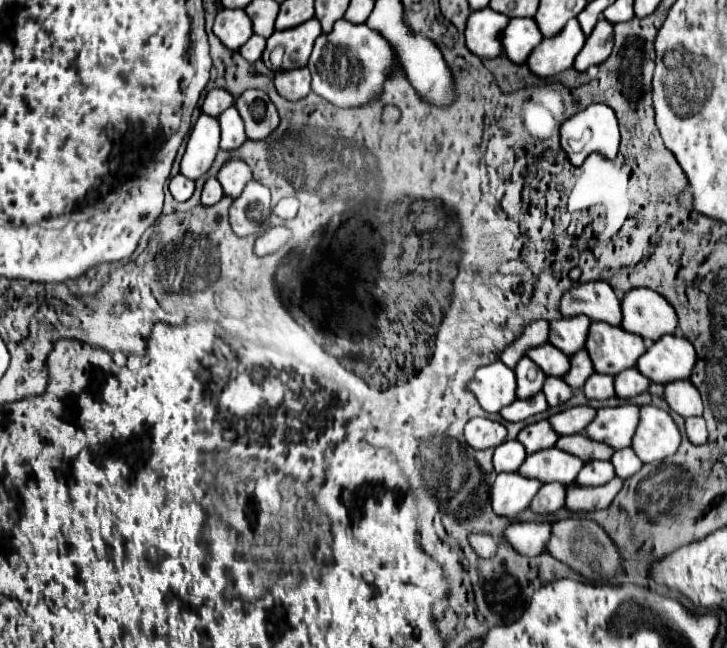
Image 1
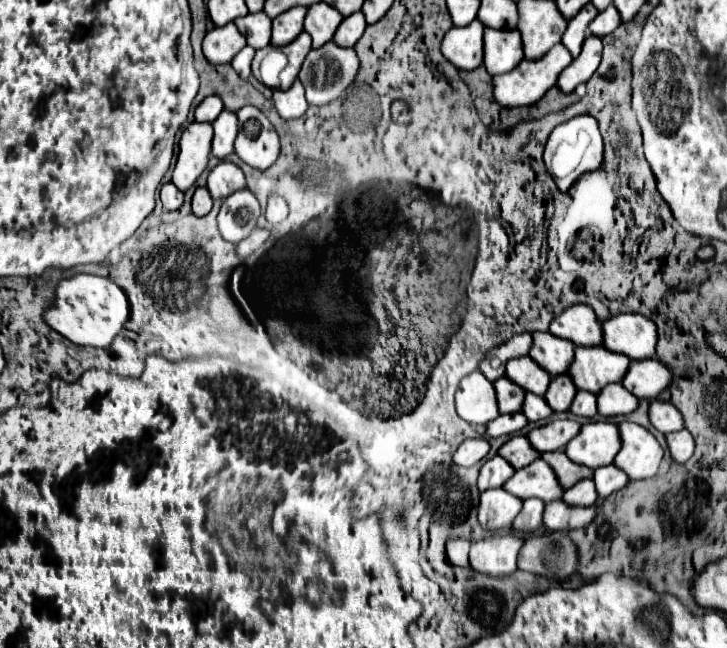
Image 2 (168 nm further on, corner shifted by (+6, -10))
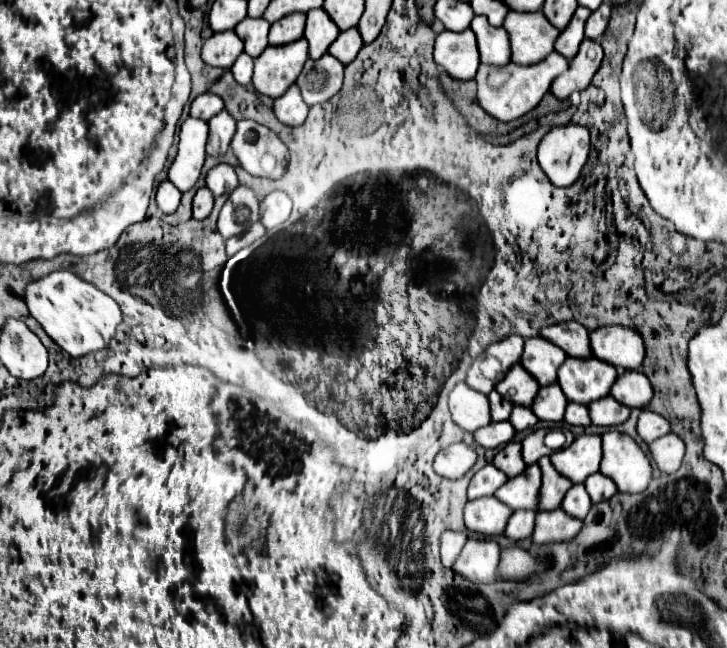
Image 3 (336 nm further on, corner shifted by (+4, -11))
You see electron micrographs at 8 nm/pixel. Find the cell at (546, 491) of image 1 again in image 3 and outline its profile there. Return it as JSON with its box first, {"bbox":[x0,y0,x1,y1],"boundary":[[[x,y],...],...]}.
{"bbox":[504,510,536,542],"boundary":[[[518,510],[518,512],[512,512],[508,524],[506,524],[506,530],[504,530],[504,536],[512,542],[518,542],[518,540],[524,540],[532,534],[534,530],[534,518],[536,518],[536,512],[534,510]]]}

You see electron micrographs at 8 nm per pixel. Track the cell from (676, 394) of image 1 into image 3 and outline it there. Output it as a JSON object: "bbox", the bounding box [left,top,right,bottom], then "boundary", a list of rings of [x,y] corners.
{"bbox":[636,412,670,442],"boundary":[[[642,412],[638,422],[636,422],[636,432],[644,442],[654,442],[656,438],[664,436],[670,432],[670,424],[666,424],[666,420],[662,420],[662,416],[658,416],[656,412]]]}

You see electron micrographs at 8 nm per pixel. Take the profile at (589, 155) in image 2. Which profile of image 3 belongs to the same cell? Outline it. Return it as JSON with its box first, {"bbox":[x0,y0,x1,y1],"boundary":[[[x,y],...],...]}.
{"bbox":[538,124,590,188],"boundary":[[[576,124],[552,128],[538,144],[538,164],[550,182],[560,188],[578,180],[588,154],[590,134]]]}

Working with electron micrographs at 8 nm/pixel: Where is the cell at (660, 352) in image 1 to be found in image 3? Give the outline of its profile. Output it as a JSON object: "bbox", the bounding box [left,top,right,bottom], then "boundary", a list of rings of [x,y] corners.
{"bbox":[610,370,654,408],"boundary":[[[618,370],[618,378],[610,388],[610,396],[628,408],[644,408],[654,396],[646,376],[636,370]]]}

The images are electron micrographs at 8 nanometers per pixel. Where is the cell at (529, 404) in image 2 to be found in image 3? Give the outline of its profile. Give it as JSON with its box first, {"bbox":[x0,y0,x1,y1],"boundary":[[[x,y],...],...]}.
{"bbox":[508,408,538,432],"boundary":[[[514,408],[512,414],[510,414],[510,418],[508,418],[508,422],[514,426],[516,432],[522,432],[526,428],[536,426],[538,418],[530,412],[530,408]]]}

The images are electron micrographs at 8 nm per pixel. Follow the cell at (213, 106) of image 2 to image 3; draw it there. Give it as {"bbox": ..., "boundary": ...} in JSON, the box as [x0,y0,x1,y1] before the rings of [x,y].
{"bbox":[190,94,224,122],"boundary":[[[202,94],[196,96],[192,106],[190,106],[190,116],[192,118],[200,118],[204,122],[208,122],[212,116],[216,116],[220,110],[224,110],[222,98],[214,96],[214,94]]]}

